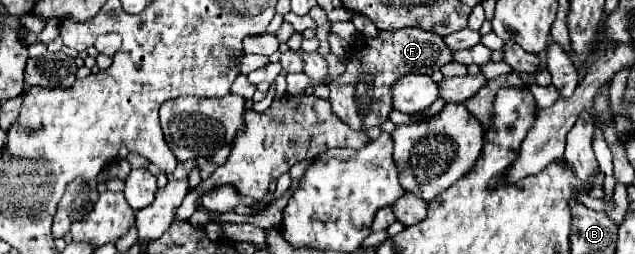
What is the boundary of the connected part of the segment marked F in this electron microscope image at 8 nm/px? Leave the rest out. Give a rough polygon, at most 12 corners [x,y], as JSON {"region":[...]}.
{"region":[[415,27],[359,37],[331,81],[351,129],[389,119],[391,83],[433,75],[453,51]]}

